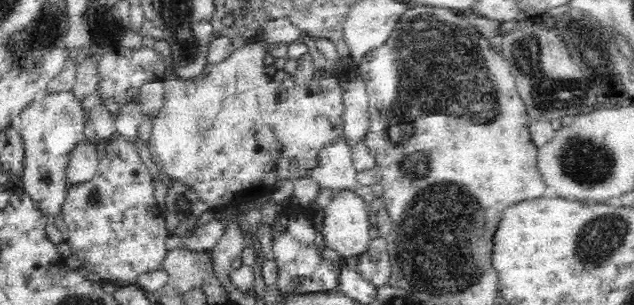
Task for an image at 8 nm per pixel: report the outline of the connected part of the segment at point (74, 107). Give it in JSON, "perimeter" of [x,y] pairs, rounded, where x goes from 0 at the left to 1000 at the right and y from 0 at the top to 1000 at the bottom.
{"perimeter":[[[114,289],[69,302],[38,351],[25,393],[39,489],[33,561],[38,633],[50,643],[57,675],[79,718],[95,705],[109,616],[103,567],[110,502],[123,469],[137,462],[132,436],[136,377],[129,328],[117,308]]]}

